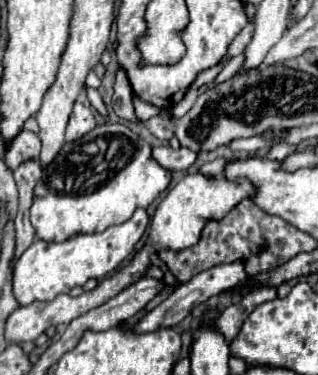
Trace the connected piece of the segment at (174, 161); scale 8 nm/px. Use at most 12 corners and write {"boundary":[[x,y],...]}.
{"boundary":[[154,147],[152,159],[168,171],[188,169],[196,153]]}

